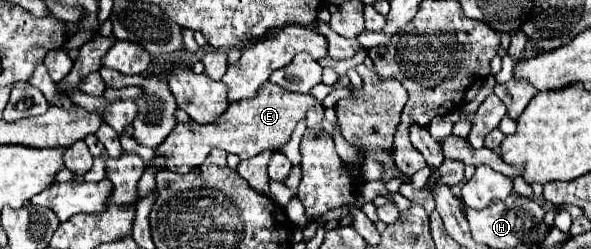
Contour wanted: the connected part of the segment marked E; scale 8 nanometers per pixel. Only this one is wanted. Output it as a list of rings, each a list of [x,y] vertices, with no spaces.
[[[264,83],[256,97],[240,103],[232,103],[224,115],[220,115],[218,123],[212,123],[208,127],[196,125],[196,123],[176,123],[172,133],[166,137],[162,145],[156,147],[156,155],[166,155],[166,169],[188,173],[194,167],[198,167],[208,151],[212,147],[220,147],[226,153],[236,153],[240,159],[250,159],[266,149],[278,149],[284,147],[290,141],[290,135],[296,127],[296,123],[304,121],[306,111],[312,107],[322,105],[316,97],[308,95],[292,95],[290,91],[284,91],[282,87],[276,87],[274,83]]]

